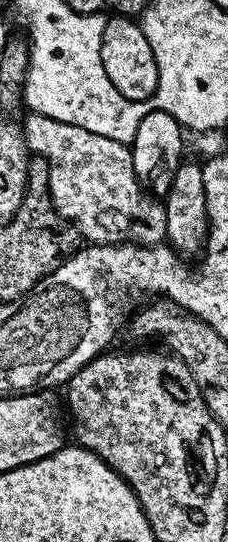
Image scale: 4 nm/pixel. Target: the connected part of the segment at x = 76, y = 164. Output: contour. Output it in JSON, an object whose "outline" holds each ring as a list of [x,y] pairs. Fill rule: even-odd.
{"outline":[[[28,113],[26,117],[21,125],[28,151],[47,162],[51,205],[79,229],[88,243],[117,246],[127,239],[141,246],[157,246],[166,239],[164,203],[154,202],[141,185],[126,141],[118,142],[115,136],[97,136],[49,116]]]}

